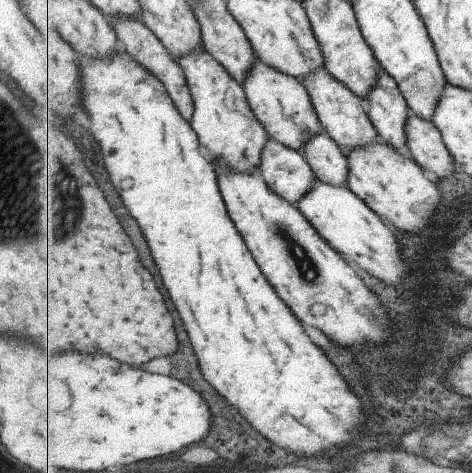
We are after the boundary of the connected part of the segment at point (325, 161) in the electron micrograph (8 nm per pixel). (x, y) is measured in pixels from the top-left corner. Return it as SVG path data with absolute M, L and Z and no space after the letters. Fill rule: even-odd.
M326 132L317 134L303 148L319 182L348 187L349 160L344 149Z

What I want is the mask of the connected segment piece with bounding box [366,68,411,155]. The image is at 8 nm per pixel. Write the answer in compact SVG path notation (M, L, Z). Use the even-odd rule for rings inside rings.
M381 69L377 76L377 84L371 88L366 98L368 114L376 125L380 138L393 145L397 152L407 153L407 120L411 116L410 106L403 96L399 85L391 74Z

